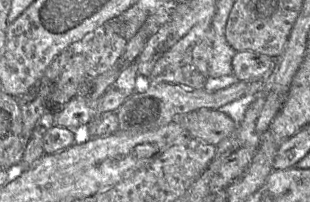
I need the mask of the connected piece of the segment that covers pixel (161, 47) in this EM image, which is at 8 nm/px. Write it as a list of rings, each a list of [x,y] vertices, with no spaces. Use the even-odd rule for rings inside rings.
[[[170,21],[164,23],[158,31],[149,37],[142,51],[134,61],[138,75],[149,77],[157,60],[162,57],[176,42],[173,26]]]

